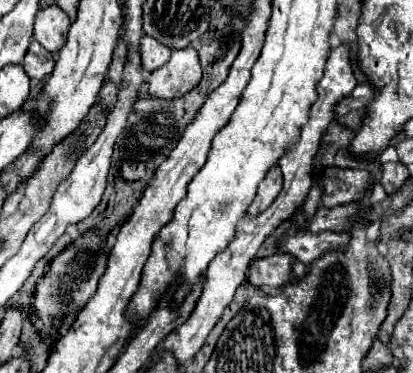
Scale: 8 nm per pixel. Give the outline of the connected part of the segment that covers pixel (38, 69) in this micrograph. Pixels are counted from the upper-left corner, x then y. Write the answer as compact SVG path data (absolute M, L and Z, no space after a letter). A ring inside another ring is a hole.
M32 41L28 47L28 53L22 61L22 67L32 79L40 81L40 79L46 79L54 71L54 63L56 63L54 55L50 51L46 51L40 43Z

